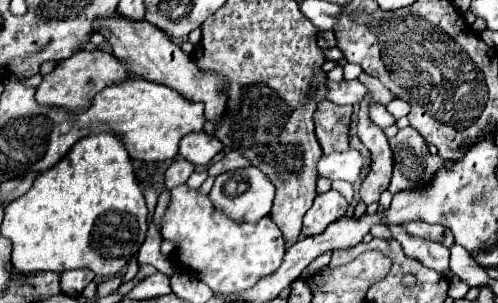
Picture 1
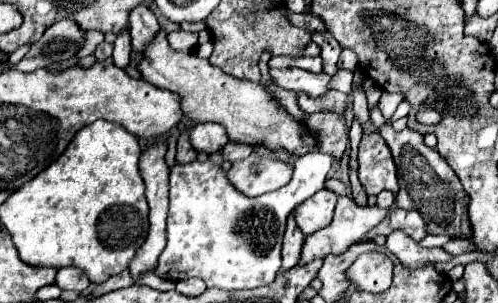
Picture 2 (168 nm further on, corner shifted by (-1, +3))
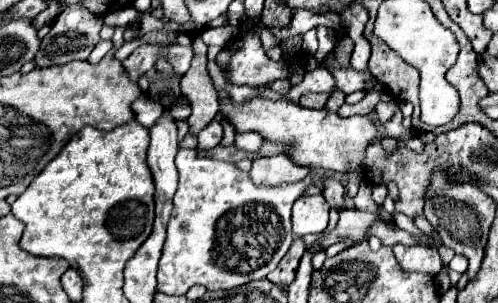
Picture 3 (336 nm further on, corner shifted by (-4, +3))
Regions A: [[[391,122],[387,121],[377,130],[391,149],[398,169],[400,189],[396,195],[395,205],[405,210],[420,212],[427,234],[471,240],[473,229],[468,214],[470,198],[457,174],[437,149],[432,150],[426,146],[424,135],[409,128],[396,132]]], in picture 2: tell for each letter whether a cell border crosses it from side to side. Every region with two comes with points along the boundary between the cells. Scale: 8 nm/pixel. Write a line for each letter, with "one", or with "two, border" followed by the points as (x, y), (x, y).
A: one

